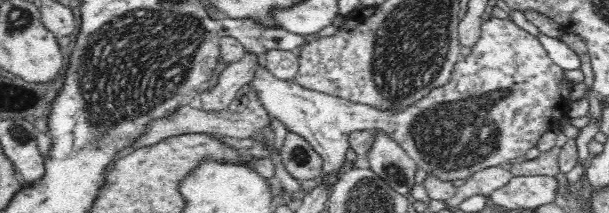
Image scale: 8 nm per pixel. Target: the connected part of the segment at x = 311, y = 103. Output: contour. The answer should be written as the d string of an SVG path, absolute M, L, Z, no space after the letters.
M485 16L480 27L480 39L472 45L471 53L461 57L455 65L447 85L434 88L431 93L403 110L377 110L369 105L357 104L344 98L306 89L294 80L277 79L267 68L259 65L251 81L247 83L257 93L261 105L271 118L283 123L288 132L305 138L313 150L322 157L322 173L319 185L327 188L327 195L343 175L347 164L348 135L357 130L382 129L393 138L415 161L418 169L427 175L445 181L467 179L487 167L512 164L522 160L526 151L536 147L543 133L557 130L558 124L567 116L571 99L572 83L567 80L564 70L558 67L538 37L520 29L510 18L500 19Z

